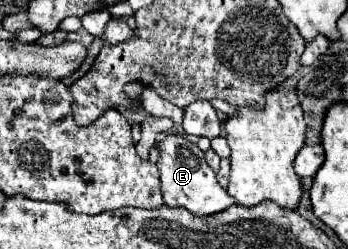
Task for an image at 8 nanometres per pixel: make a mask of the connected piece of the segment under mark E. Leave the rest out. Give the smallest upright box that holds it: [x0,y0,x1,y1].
[157,134,237,216]

